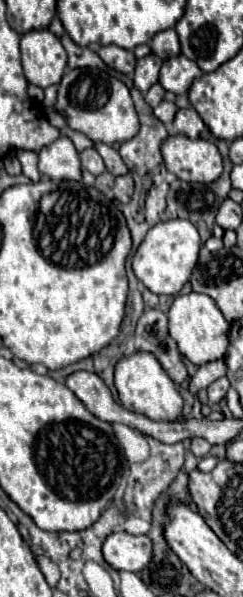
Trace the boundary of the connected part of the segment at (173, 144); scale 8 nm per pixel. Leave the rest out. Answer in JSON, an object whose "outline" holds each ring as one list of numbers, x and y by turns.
{"outline":[[173,134,161,144,165,168,185,182,209,184,223,172,223,160,217,146,209,140,191,140,183,134]]}

